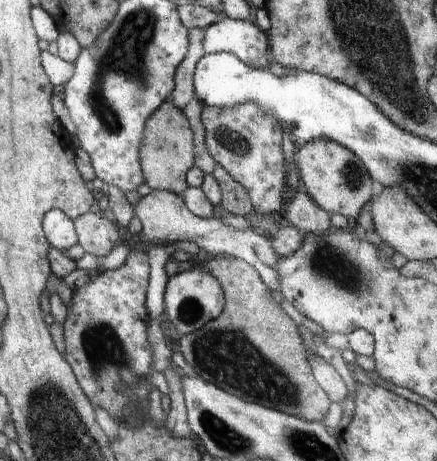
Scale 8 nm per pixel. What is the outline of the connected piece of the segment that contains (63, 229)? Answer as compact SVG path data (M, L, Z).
M53 208L43 220L44 233L55 248L69 250L78 243L75 222L61 208Z

